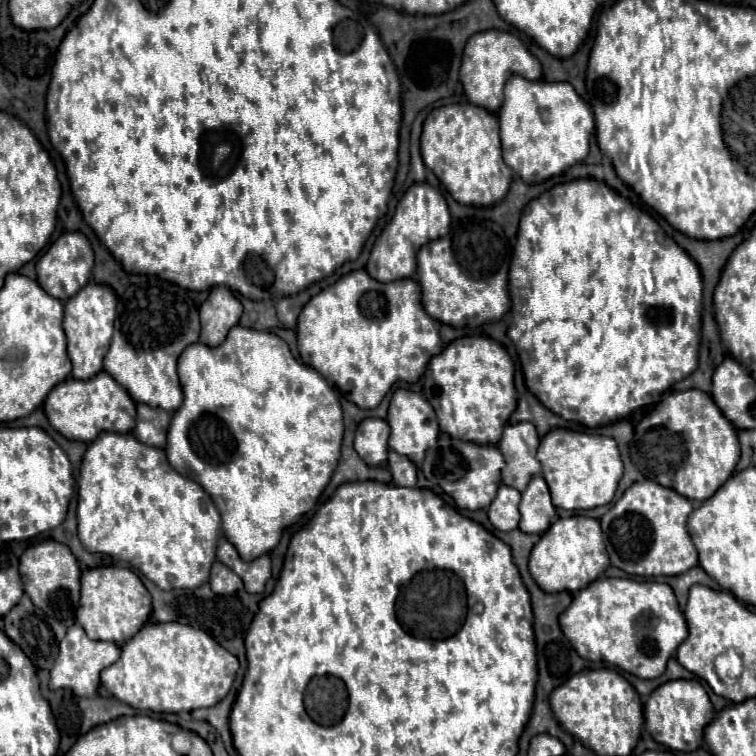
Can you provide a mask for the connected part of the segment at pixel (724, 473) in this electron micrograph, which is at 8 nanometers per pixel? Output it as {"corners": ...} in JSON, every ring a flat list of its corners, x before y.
{"corners":[[699,389,669,393,635,427,631,459,639,471,691,501,709,499,735,471,741,449,735,427,725,421,709,393]]}

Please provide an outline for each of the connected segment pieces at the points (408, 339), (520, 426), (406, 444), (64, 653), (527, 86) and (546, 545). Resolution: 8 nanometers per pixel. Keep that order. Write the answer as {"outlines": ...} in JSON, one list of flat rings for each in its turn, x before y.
{"outlines":[[[365,269,343,275,337,283,305,303,297,319,297,343,301,361,317,369,341,391,347,401,359,405,361,409,377,407,395,381,417,381,429,359,441,351,439,323,425,313,419,283,415,283,415,291,413,279,379,283,373,281]],[[527,421,507,425,497,447,505,457,505,469,501,471,503,483,525,491,529,479,541,473,541,465,535,457,535,451,539,447,535,425]],[[399,387,389,403,389,415,387,421,391,425,391,437,389,437,389,447,405,457,409,457,409,461,413,461,415,465,421,465,421,461,425,459,427,449,431,449,437,443,437,435,439,435,439,427,437,427,437,419,435,419,435,411,433,407,427,403,427,399,421,393,409,391,405,387]],[[73,625,67,629,67,635,59,645,59,657,51,669,49,687,51,689,65,687,65,689,73,689,73,693,77,693,79,697,93,697,99,685,101,669,115,663,117,657,119,657,119,645,111,641,93,641,85,635,83,627]],[[513,75,505,83,505,99,499,109,501,143,505,163,525,181,541,183,567,167,583,161,589,153,589,137,595,129,593,111,569,83,529,81]],[[573,515,557,519,535,543,529,557,529,571,537,585,547,593,569,591,577,593,595,581,609,565,609,555,603,545,603,535,597,519,585,515]]]}

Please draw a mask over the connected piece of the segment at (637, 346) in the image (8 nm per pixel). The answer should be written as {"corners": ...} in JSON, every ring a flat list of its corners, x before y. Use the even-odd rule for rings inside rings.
{"corners":[[587,177,555,185,553,189,545,191,543,195,525,205,519,223,517,247,509,267,509,295,513,301,511,307,513,324,508,335,517,354,517,358,512,359,513,365,515,367,515,362,520,364,527,389,555,415,567,421,577,421,585,427,601,427,615,423,619,419,625,419,639,407,657,403,663,391,667,391,673,383,685,379,697,369,699,331,701,331,701,291,703,291,703,281,699,267,687,255,687,251,681,249,673,239,669,239,649,214,625,197,621,197,605,181]]}

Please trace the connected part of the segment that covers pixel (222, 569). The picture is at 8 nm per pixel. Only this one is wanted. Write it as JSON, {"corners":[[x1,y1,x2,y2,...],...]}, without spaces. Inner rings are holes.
{"corners":[[221,561,213,563,209,583,211,583,211,589,219,595,231,595,243,587,243,581,227,565,221,565]]}

